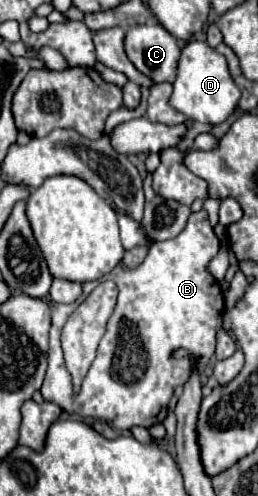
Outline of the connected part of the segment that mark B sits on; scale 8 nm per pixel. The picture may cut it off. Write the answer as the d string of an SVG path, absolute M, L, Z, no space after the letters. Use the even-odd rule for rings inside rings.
M199 210L191 214L185 230L181 230L177 238L151 244L143 264L137 268L123 268L117 264L101 278L117 284L117 306L107 322L91 370L77 394L73 392L71 374L63 362L59 336L69 314L73 314L99 282L83 284L83 298L73 304L53 304L49 366L41 386L43 398L69 414L105 420L117 430L129 430L133 426L151 428L153 424L163 422L175 386L185 384L191 374L191 360L175 358L173 352L185 348L193 356L199 356L203 364L207 364L215 352L215 334L221 328L225 300L221 284L207 272L207 262L217 252L219 238L209 224L207 212Z

